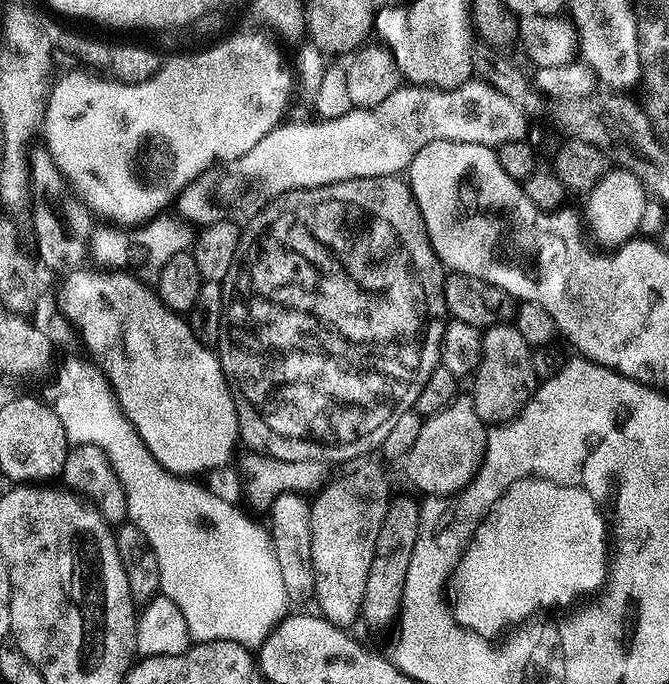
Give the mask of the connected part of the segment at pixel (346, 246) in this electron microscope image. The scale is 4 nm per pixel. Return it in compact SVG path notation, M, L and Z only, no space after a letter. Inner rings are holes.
M399 175L395 176L370 176L364 178L364 184L359 184L357 180L348 180L348 188L339 188L338 185L332 184L332 196L328 196L328 200L308 200L308 196L291 196L288 193L288 200L280 197L280 204L275 204L273 200L269 200L262 208L260 208L260 220L249 219L243 225L248 231L248 236L240 236L238 242L238 250L234 254L234 262L230 262L230 270L226 274L226 278L222 282L224 289L224 310L222 313L222 331L218 341L218 355L220 357L220 365L224 371L224 377L228 379L228 389L232 391L234 398L234 406L238 414L238 426L240 427L240 440L248 443L247 446L251 451L259 452L266 456L273 456L279 460L323 460L325 462L333 462L332 460L352 460L355 456L364 456L367 452L372 452L383 445L386 433L394 427L394 418L398 418L398 414L406 414L413 411L418 402L418 394L422 394L422 386L426 382L426 378L430 378L430 374L440 364L440 347L442 346L442 338L444 337L444 325L448 316L448 306L444 301L444 277L446 269L436 256L435 250L432 248L430 238L426 234L426 226L422 214L418 210L416 200L412 196L412 189Z

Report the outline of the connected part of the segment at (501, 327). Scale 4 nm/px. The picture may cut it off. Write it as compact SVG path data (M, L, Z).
M515 323L489 324L483 329L482 358L470 383L472 405L485 425L506 424L524 409L526 402L536 391L538 381L534 374L532 349L528 347L526 338L518 334Z

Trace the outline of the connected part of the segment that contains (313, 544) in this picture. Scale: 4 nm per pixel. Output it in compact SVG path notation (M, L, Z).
M368 464L353 472L344 472L340 480L329 479L311 497L310 558L314 570L314 586L319 615L345 630L361 619L360 607L366 592L366 574L374 562L374 542L378 542L378 526L386 518L390 491L388 480Z

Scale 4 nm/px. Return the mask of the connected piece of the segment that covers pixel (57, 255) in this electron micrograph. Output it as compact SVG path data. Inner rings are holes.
M47 154L33 155L32 191L30 193L30 213L34 220L34 230L38 234L40 250L49 266L56 268L63 260L85 259L89 251L89 236L94 229L91 219L85 209L70 195L70 190L64 181L52 157Z

